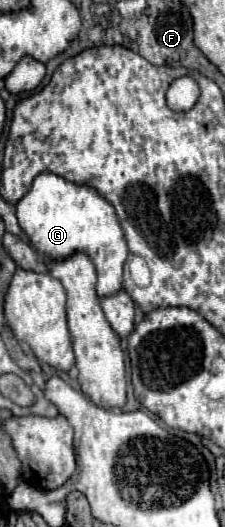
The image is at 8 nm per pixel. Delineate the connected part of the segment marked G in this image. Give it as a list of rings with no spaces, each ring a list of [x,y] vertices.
[[[43,172],[33,180],[31,190],[17,202],[17,218],[31,246],[53,260],[63,260],[73,252],[85,252],[97,268],[97,296],[109,296],[121,290],[123,264],[127,260],[127,240],[119,218],[109,200],[89,184],[69,182],[63,176]]]

